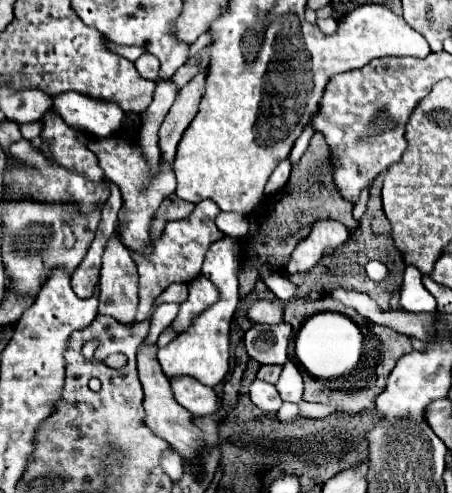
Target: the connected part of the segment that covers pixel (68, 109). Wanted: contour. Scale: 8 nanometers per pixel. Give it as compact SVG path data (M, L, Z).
M65 92L53 98L55 110L67 126L95 136L111 136L121 128L125 112L107 100L97 100L79 92Z

